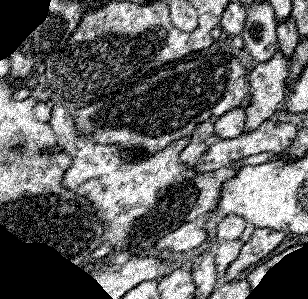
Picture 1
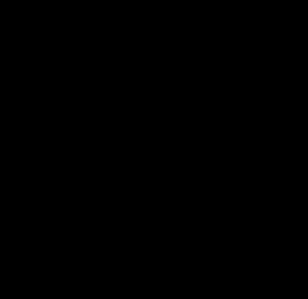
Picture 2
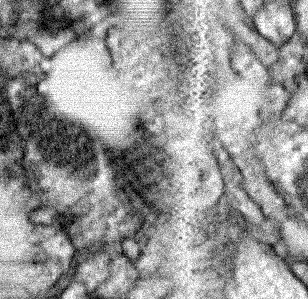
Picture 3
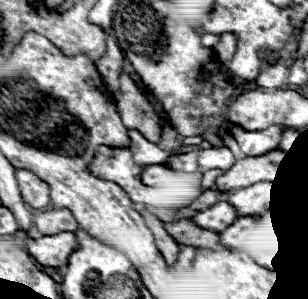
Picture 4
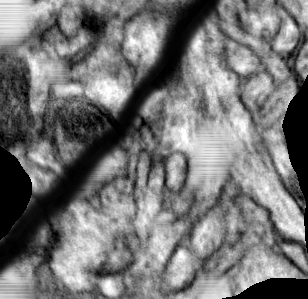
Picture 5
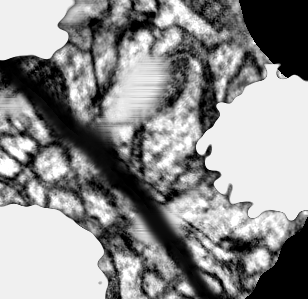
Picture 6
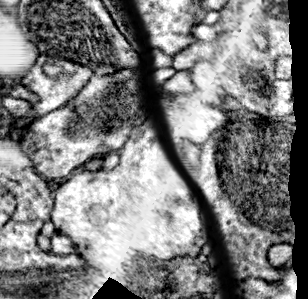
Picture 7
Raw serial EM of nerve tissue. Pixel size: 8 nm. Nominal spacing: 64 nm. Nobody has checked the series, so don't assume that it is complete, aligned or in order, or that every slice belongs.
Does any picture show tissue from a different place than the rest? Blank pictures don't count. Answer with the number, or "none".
7

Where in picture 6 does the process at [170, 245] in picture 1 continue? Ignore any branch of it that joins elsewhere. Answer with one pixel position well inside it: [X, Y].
[49, 163]

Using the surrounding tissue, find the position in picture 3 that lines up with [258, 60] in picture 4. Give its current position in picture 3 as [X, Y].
[48, 251]

